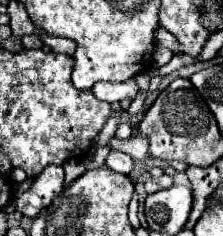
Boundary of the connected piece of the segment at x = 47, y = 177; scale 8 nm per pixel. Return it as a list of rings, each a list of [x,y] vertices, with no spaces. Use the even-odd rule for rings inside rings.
[[[47,165],[39,175],[33,177],[33,185],[17,197],[17,211],[25,217],[35,219],[41,209],[49,207],[53,197],[63,191],[63,167]]]

